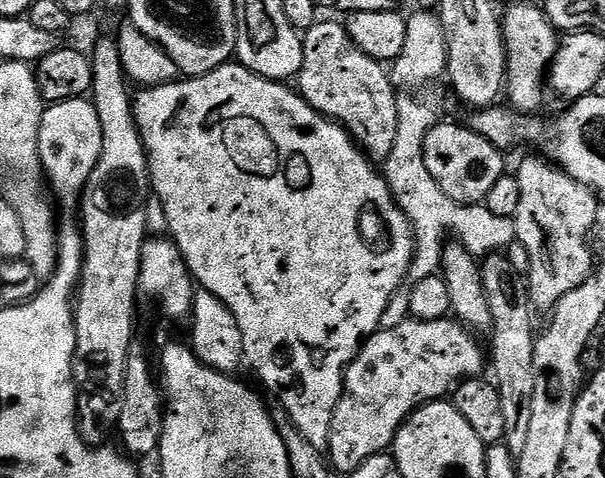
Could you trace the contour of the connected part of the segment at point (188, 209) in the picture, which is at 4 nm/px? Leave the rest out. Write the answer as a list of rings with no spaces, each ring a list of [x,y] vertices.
[[[231,62],[203,76],[179,78],[170,84],[142,88],[139,93],[133,97],[134,117],[150,163],[150,186],[153,195],[158,196],[164,206],[166,227],[174,245],[180,250],[197,287],[216,294],[216,298],[232,310],[244,338],[245,363],[254,367],[255,374],[262,379],[268,391],[278,392],[277,403],[288,410],[296,430],[300,430],[314,448],[325,449],[330,442],[334,411],[342,397],[346,368],[367,339],[379,331],[388,302],[405,285],[402,283],[407,283],[414,257],[414,227],[391,197],[385,175],[374,169],[377,167],[354,143],[353,136],[337,120],[327,120],[319,114],[303,96],[285,83],[258,76],[243,64]]]

